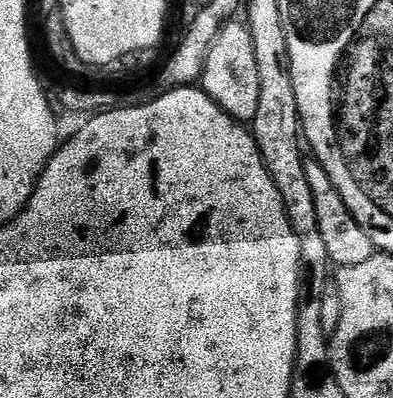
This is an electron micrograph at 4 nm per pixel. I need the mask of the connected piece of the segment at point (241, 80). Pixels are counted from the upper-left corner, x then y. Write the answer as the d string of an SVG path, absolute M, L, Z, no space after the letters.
M227 22L216 36L206 57L200 88L229 118L236 119L240 124L250 124L260 104L260 68L256 68L256 52L249 29L239 22Z

